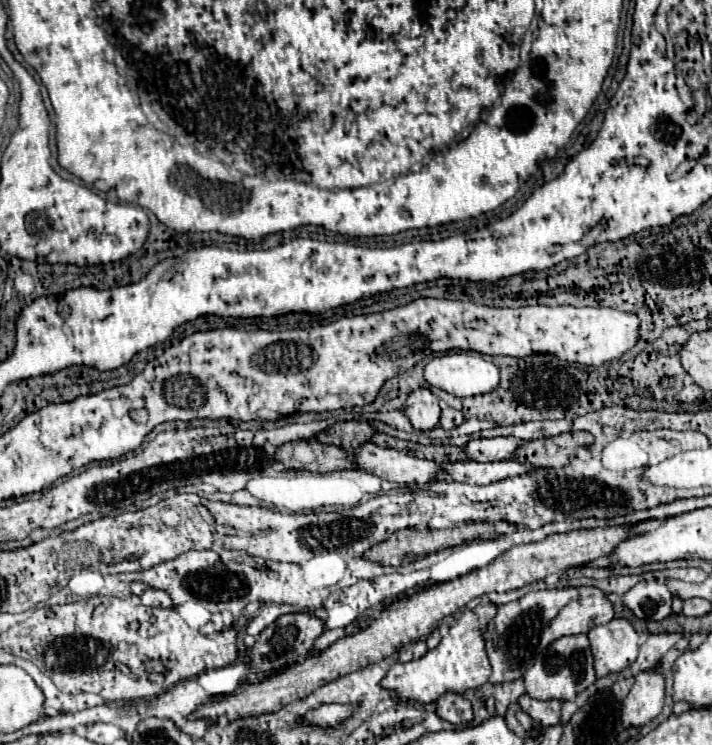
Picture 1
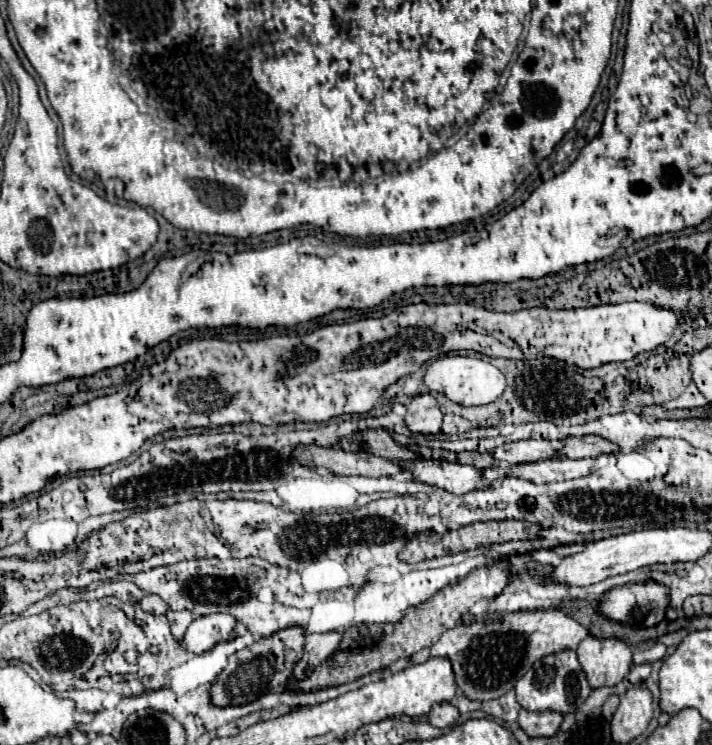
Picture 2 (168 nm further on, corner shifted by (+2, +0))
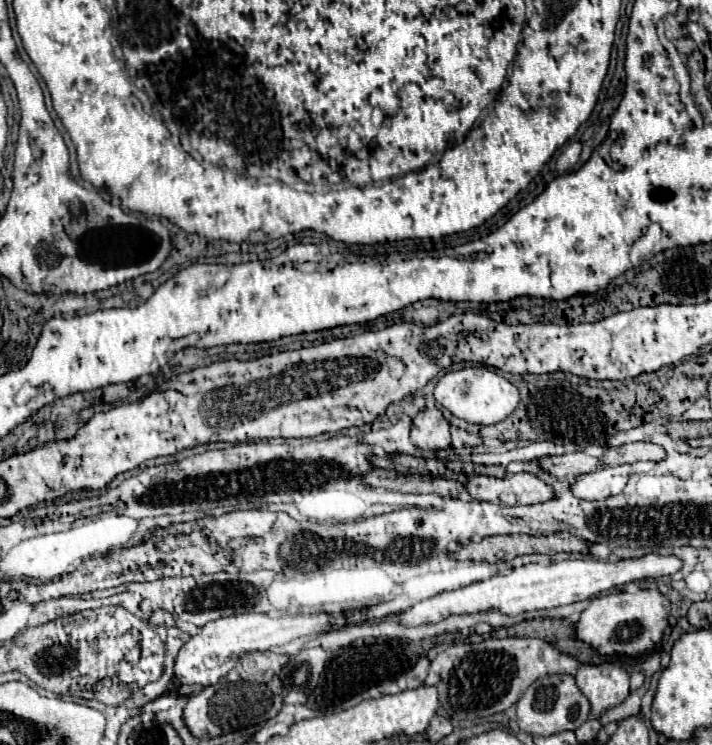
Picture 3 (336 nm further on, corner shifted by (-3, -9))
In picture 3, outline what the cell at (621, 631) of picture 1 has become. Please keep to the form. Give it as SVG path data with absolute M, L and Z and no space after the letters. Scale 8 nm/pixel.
M605 661L601 665L581 665L575 673L575 681L589 699L591 713L595 717L609 707L619 705L629 695L629 675L613 661Z

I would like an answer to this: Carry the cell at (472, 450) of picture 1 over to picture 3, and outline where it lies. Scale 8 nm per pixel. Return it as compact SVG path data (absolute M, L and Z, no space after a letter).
M583 451L569 453L569 455L545 455L545 457L539 457L537 463L543 471L547 471L549 475L555 475L557 479L577 477L601 467L597 457L589 457Z

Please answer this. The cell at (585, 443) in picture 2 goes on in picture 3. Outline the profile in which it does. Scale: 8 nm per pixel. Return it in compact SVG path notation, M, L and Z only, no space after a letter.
M629 443L621 447L607 447L601 455L603 465L623 465L635 461L661 461L665 457L663 447L653 443Z

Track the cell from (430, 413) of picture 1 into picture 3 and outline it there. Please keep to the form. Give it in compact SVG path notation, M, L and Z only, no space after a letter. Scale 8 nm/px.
M423 409L413 419L411 441L419 449L445 449L451 443L449 423L443 419L439 409Z

